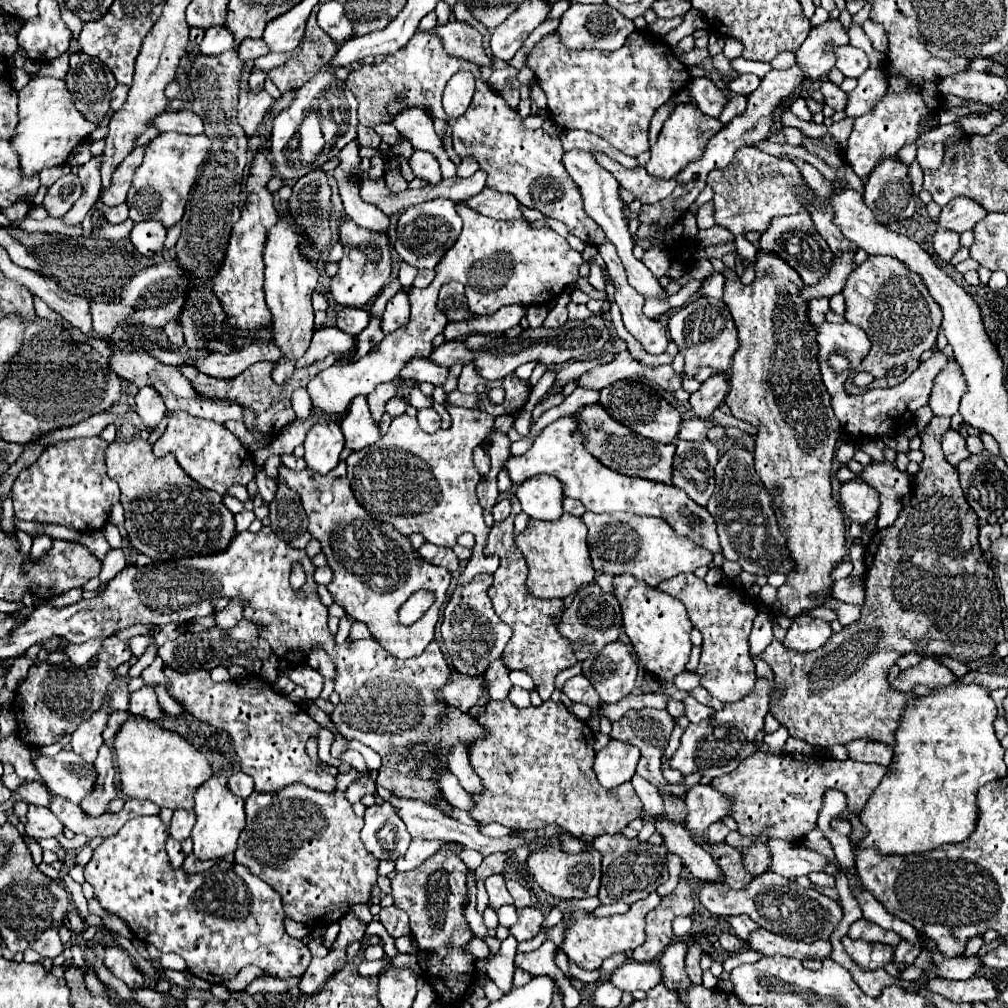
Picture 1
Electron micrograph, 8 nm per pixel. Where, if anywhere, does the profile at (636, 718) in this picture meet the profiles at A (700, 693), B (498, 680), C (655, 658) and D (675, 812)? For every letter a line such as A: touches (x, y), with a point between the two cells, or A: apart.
A: apart
B: apart
C: apart
D: touches (670, 793)

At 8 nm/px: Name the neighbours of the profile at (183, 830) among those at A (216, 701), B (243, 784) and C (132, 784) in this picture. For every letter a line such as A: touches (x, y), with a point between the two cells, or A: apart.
A: apart
B: apart
C: touches (184, 809)

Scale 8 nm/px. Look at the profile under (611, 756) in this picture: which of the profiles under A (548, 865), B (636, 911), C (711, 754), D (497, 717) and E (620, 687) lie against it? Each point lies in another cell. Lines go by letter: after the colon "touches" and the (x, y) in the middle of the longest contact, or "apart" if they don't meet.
A: apart
B: apart
C: apart
D: touches (599, 781)
E: apart

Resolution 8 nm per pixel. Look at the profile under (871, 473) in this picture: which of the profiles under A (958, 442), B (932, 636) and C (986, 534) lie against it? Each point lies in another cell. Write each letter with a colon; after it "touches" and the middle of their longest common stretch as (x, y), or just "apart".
A: apart
B: touches (894, 522)
C: apart

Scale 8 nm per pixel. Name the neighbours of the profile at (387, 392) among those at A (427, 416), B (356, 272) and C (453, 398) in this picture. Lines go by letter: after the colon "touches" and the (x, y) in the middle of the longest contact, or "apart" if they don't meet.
A: apart
B: apart
C: apart

